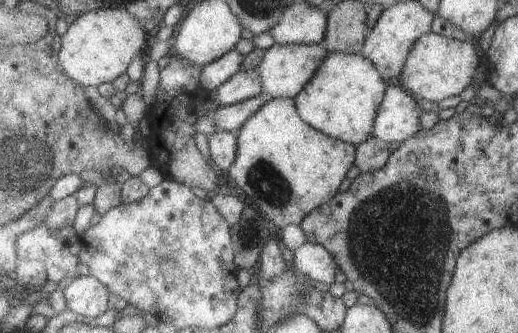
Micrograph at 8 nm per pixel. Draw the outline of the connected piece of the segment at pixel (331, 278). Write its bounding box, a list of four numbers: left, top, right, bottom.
[294,241,339,285]

